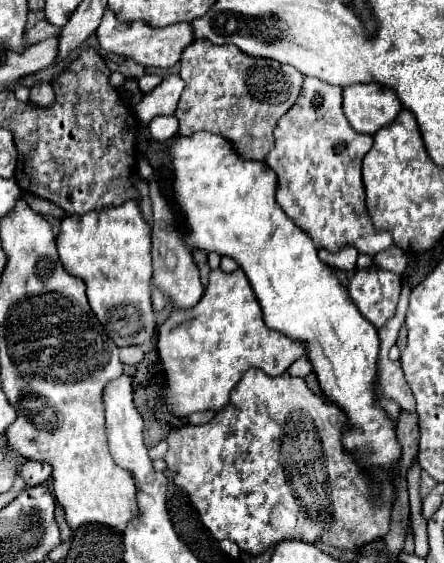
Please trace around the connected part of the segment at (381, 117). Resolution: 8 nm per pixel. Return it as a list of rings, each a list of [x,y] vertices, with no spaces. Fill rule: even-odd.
[[[352,84],[344,88],[344,116],[360,134],[376,134],[376,130],[392,124],[402,104],[390,88],[378,84]]]

